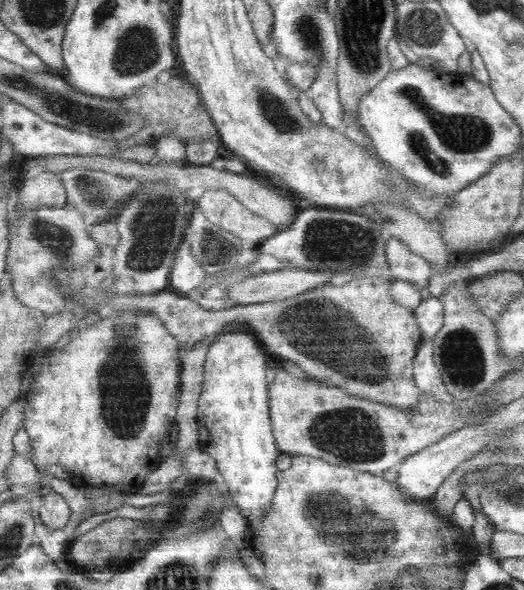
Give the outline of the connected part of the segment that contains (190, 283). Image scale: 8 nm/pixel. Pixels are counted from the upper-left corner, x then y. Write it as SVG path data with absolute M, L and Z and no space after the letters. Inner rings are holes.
M182 240L170 270L168 290L176 292L180 297L190 297L194 290L202 285L205 277L205 269L192 254L190 242Z

